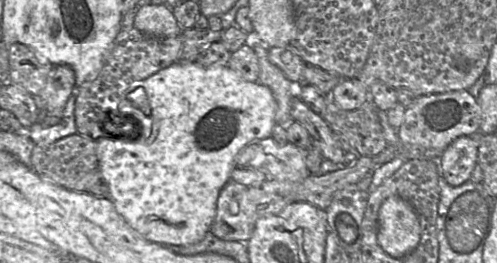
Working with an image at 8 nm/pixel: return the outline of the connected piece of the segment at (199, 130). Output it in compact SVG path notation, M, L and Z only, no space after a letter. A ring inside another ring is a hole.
M178 62L156 72L150 77L132 83L127 92L142 87L146 92L147 102L150 107L150 114L146 115L139 108L132 105L130 99L123 98L117 108L117 114L108 122L108 132L106 137L101 137L97 141L97 156L102 179L109 188L109 198L114 204L116 212L122 219L135 230L144 240L160 245L190 245L201 241L215 219L217 199L221 189L230 179L230 174L235 166L236 160L244 148L253 141L260 141L271 137L275 122L277 104L272 91L260 82L249 82L239 74L230 69L228 65L201 66L197 62L180 64ZM138 125L138 134L132 138L127 138L125 128Z

